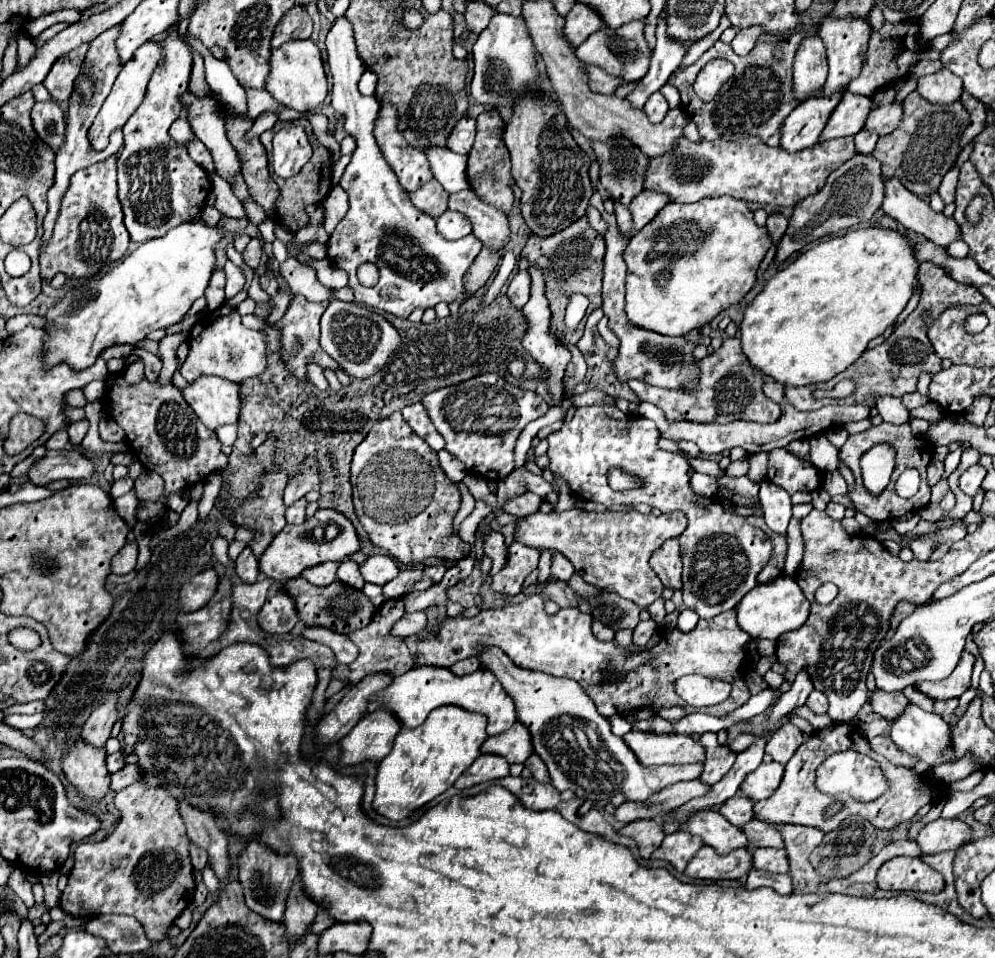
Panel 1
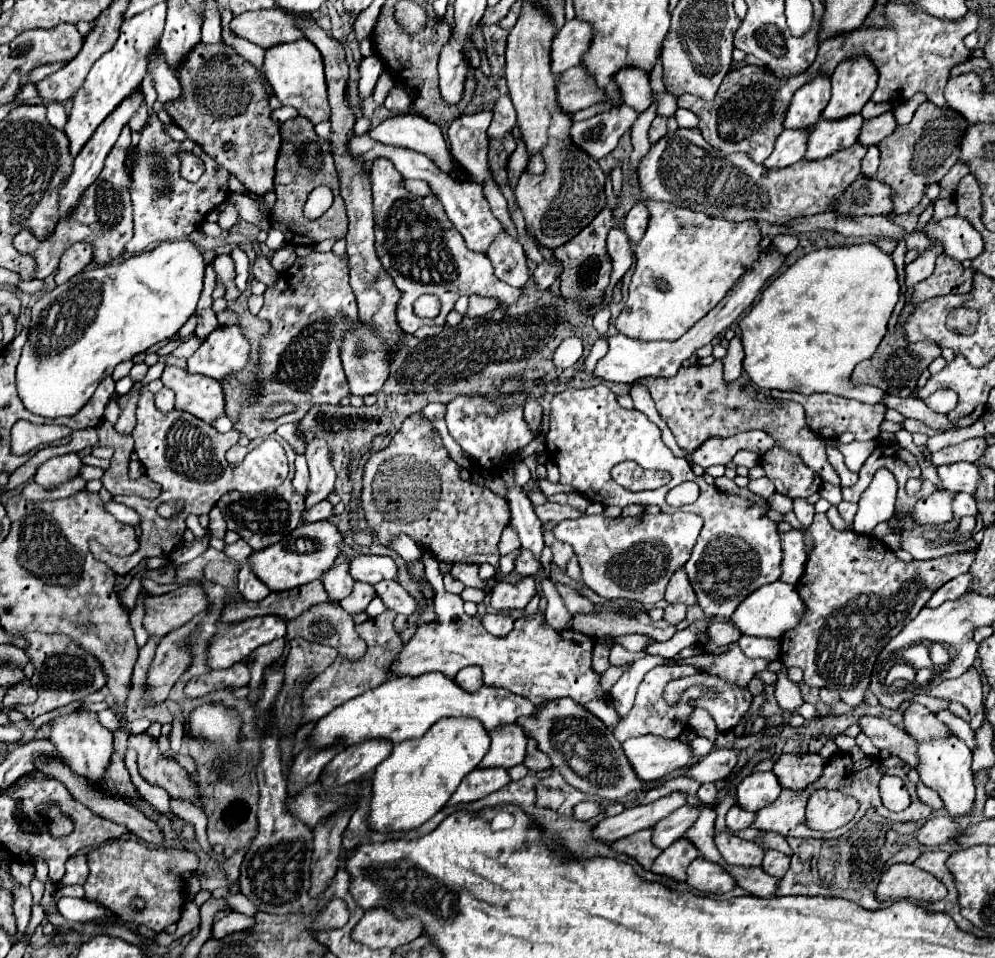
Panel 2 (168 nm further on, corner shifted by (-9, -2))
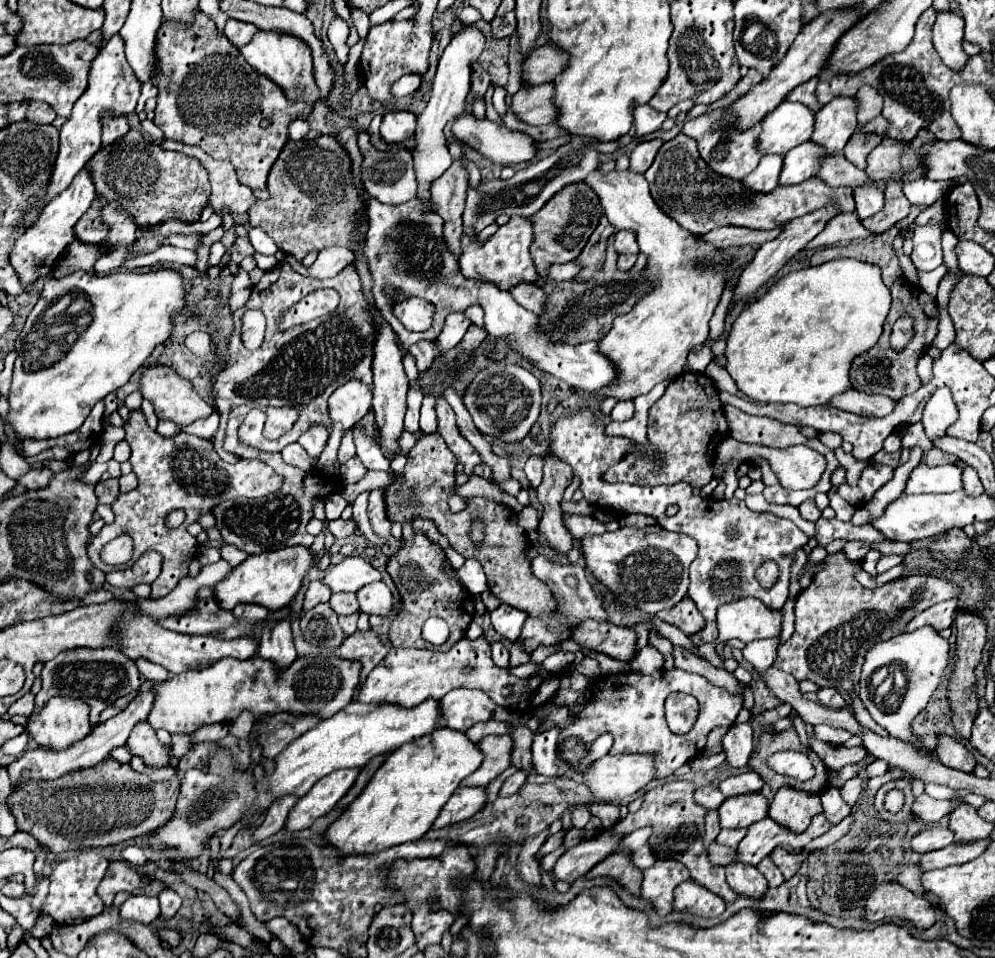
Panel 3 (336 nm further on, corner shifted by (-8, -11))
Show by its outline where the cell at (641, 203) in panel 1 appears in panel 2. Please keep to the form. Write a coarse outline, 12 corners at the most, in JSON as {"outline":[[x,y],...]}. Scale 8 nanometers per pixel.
{"outline":[[634,204],[624,218],[624,232],[638,244],[646,232],[648,212]]}

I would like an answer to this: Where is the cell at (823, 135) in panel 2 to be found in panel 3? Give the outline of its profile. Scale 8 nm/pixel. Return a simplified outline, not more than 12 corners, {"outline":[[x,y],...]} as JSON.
{"outline":[[821,145],[793,147],[783,161],[779,185],[795,185],[817,175]]}

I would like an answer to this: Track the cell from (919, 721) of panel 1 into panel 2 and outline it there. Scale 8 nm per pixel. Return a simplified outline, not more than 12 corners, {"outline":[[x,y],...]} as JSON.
{"outline":[[956,736],[918,744],[920,780],[952,818],[974,810],[972,752]]}

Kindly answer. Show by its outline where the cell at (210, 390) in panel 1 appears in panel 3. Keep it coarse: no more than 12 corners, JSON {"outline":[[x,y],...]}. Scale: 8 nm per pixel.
{"outline":[[149,367],[139,391],[179,427],[213,413],[191,381]]}

